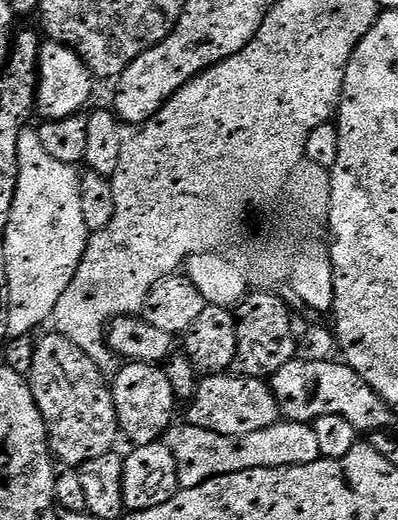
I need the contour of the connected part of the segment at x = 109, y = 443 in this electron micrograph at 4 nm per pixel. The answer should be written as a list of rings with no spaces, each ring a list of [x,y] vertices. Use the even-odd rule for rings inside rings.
[[[48,331],[32,353],[32,366],[26,372],[26,380],[48,428],[51,452],[61,466],[79,467],[117,448],[120,425],[116,422],[109,382],[82,347],[74,347],[70,339]]]

